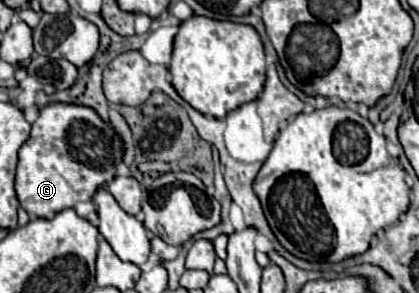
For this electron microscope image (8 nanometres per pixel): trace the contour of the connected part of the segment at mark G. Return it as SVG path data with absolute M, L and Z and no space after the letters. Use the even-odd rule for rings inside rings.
M50 102L40 108L36 122L32 124L30 138L18 150L18 172L16 172L16 194L20 206L28 214L36 214L38 218L52 218L64 208L76 206L76 202L90 200L96 190L106 188L106 184L116 176L116 164L124 156L124 142L116 136L116 130L110 122L102 120L98 112L90 106L80 104L64 104Z

